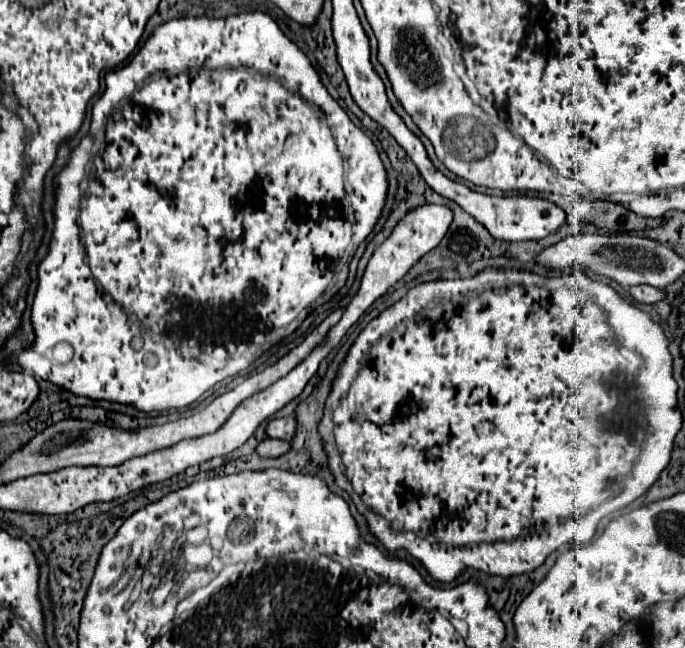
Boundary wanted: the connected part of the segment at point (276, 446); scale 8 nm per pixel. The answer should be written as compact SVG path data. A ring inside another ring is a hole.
M263 439L263 441L257 445L255 453L257 453L257 455L261 455L261 457L277 457L277 455L281 455L281 451L285 451L285 447L289 447L289 443L287 443L287 441Z

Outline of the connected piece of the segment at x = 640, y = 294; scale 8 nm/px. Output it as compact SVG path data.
M635 285L629 289L629 293L639 301L639 303L655 303L655 301L661 301L665 299L663 295L663 289L655 289L655 287L649 287L649 285Z

